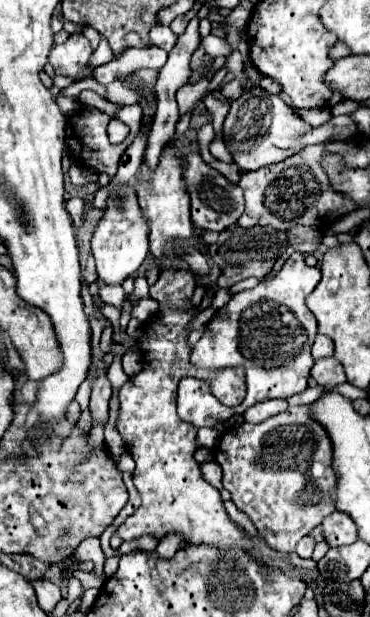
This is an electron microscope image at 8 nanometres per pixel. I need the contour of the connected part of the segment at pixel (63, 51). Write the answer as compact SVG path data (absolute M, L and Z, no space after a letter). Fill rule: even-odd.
M75 34L65 44L53 46L49 54L49 64L53 66L57 76L69 76L69 78L81 80L87 70L87 62L91 54L93 54L93 48L89 40L83 34Z

